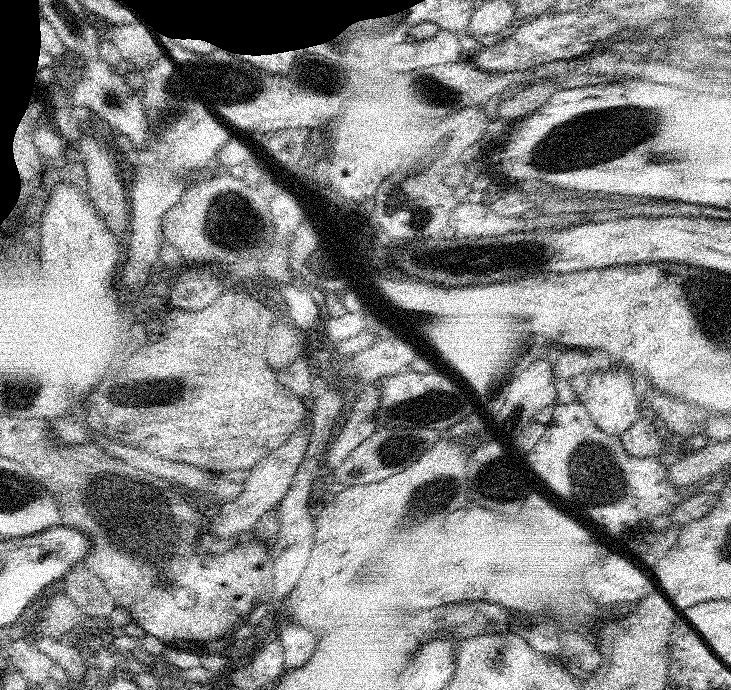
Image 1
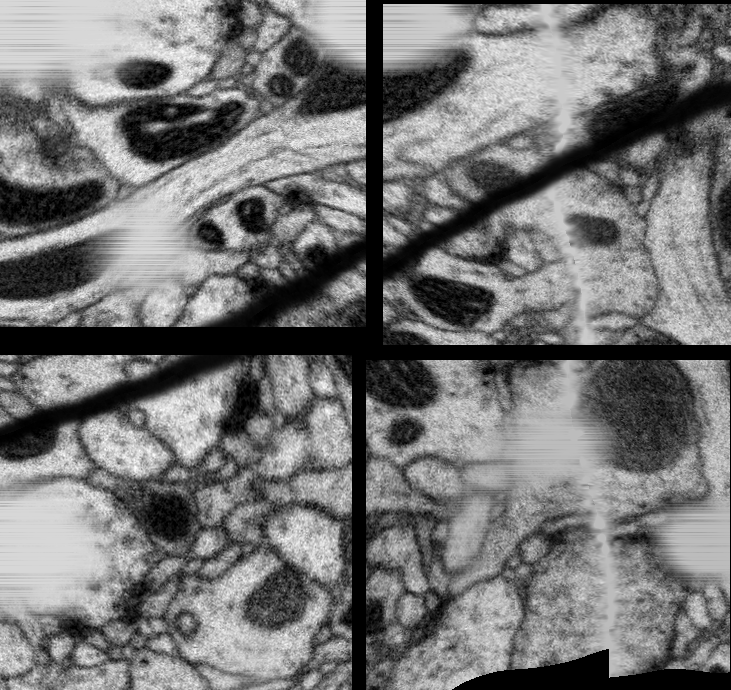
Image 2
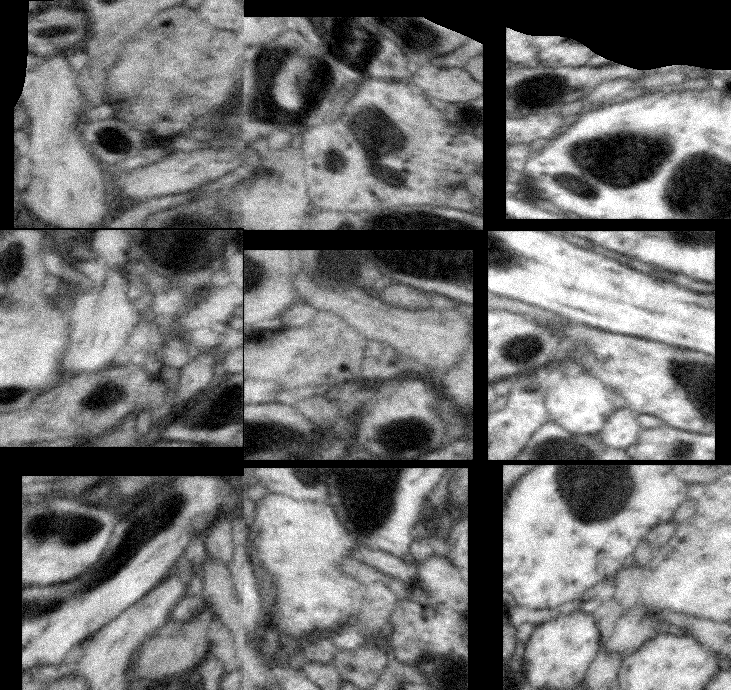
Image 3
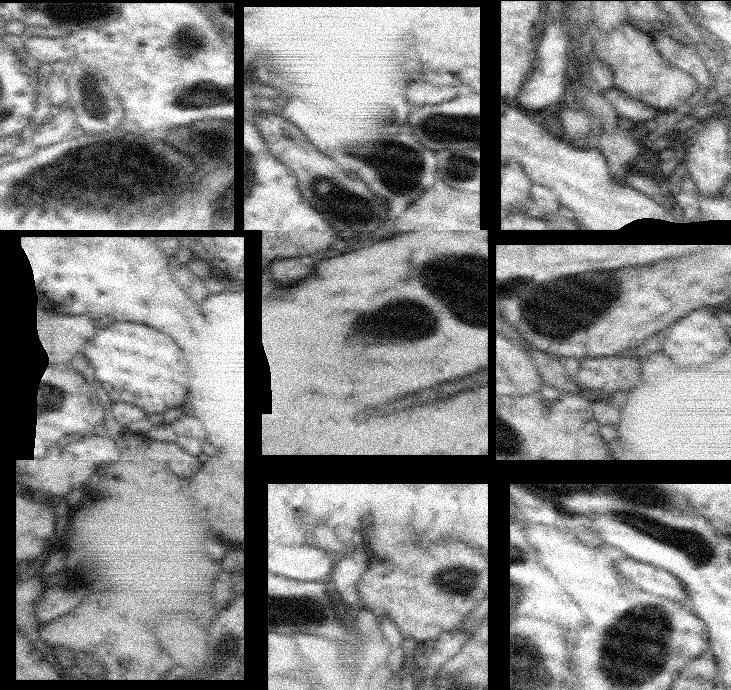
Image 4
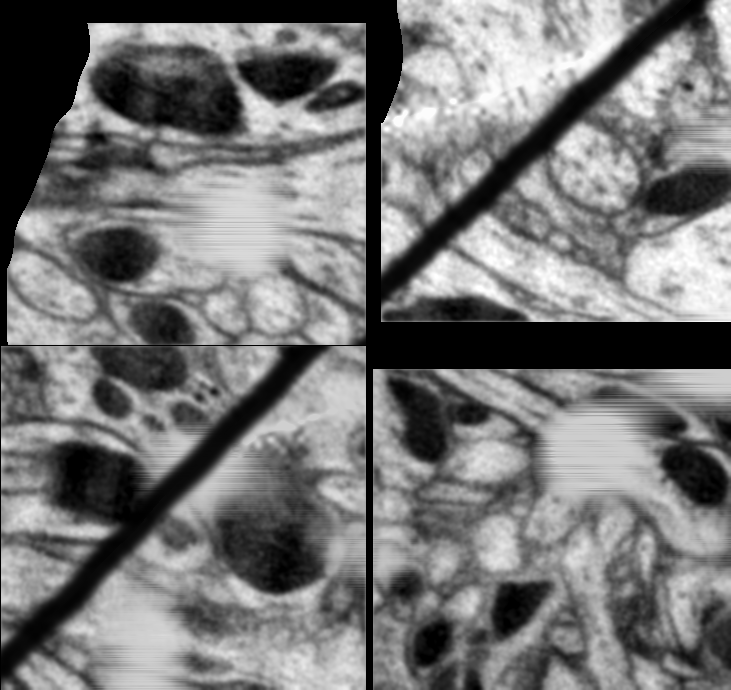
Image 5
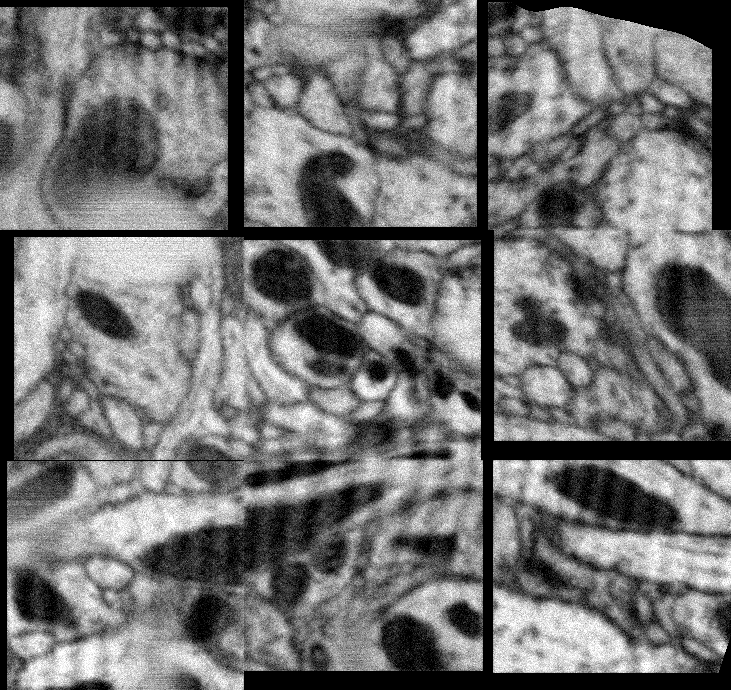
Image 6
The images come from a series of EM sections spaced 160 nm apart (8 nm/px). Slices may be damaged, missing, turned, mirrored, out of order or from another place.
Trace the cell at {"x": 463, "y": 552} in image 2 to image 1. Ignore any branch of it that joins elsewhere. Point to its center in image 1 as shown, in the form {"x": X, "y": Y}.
{"x": 299, "y": 646}

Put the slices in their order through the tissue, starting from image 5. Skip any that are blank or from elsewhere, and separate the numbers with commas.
5, 3, 4, 1, 6, 2

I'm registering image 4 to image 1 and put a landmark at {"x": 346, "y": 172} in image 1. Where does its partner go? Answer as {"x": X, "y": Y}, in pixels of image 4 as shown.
{"x": 187, "y": 88}

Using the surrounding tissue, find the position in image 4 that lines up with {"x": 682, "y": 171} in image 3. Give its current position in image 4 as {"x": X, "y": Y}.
{"x": 419, "y": 305}

